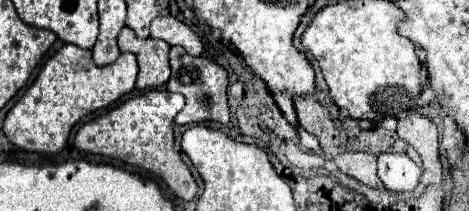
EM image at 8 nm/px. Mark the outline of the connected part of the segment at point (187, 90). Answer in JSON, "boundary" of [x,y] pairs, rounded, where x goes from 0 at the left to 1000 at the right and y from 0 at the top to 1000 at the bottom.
{"boundary":[[[386,218],[365,227],[365,370],[356,389],[356,427],[382,436],[394,455],[394,512],[373,550],[377,588],[420,588],[420,578],[488,578],[488,512],[484,512],[484,341],[454,284],[433,265],[416,275],[399,256]]]}

